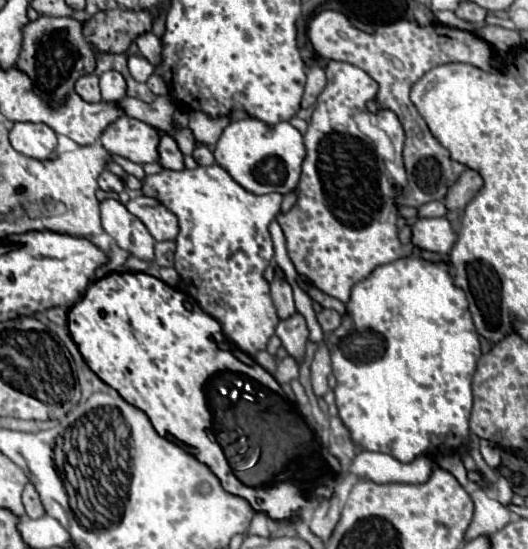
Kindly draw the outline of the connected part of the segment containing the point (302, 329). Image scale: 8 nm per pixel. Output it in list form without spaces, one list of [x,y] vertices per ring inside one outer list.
[[[298,311],[276,325],[276,335],[280,337],[282,345],[292,357],[296,357],[298,361],[304,359],[304,343],[308,339],[308,327],[306,319]]]

